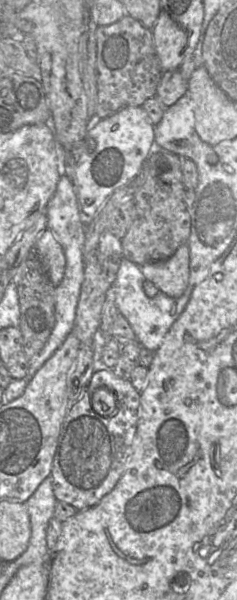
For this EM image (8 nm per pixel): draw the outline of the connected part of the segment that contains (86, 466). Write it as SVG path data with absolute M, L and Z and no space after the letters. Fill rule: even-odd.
M100 369L93 373L80 399L69 407L59 434L50 474L58 501L72 505L77 511L85 510L97 505L113 490L132 453L140 396L130 380L117 377L111 369ZM98 388L106 388L116 397L116 410L111 416L101 416L92 408L91 398Z

